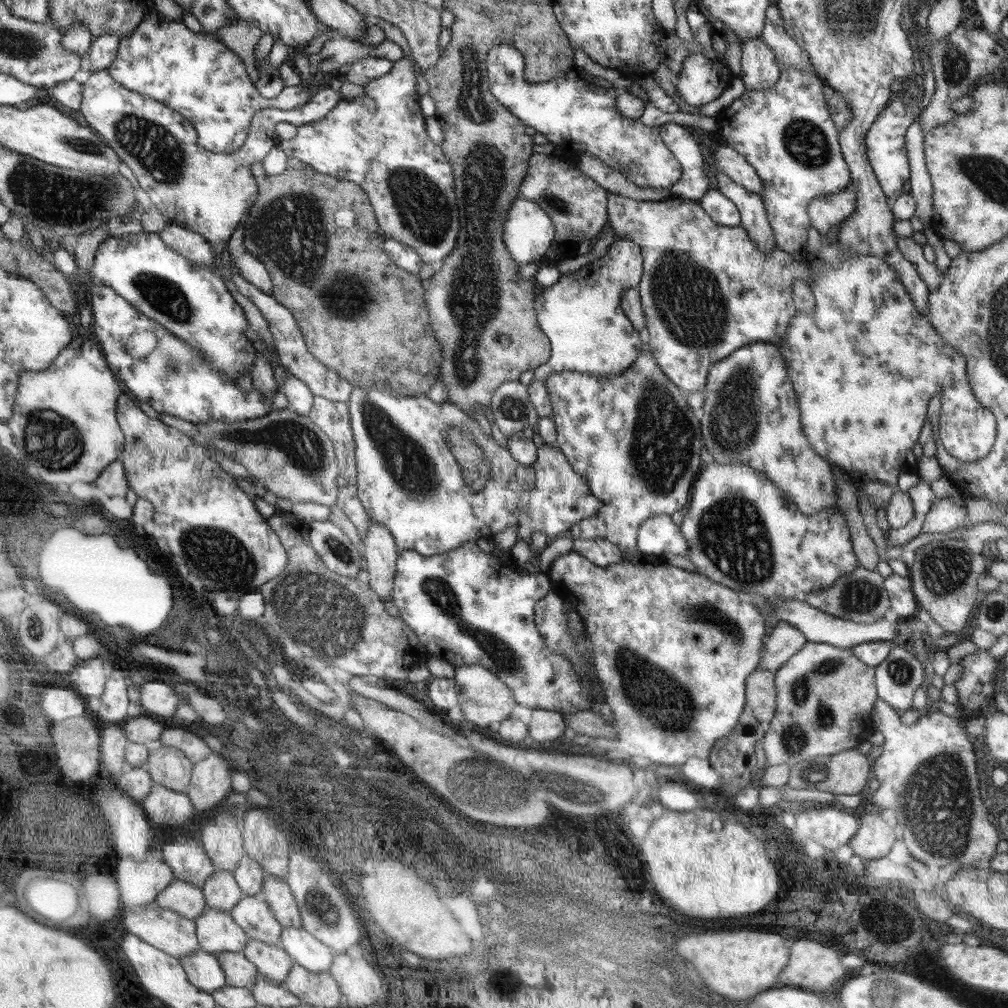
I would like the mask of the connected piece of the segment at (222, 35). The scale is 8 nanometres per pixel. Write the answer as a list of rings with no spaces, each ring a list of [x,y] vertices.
[[[240,19],[219,28],[218,40],[243,60],[250,80],[256,80],[256,82],[260,77],[258,77],[259,70],[256,68],[254,52],[263,33],[258,24]]]

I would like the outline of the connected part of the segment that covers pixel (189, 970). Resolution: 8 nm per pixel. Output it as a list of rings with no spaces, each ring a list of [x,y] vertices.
[[[201,947],[198,951],[179,960],[182,961],[188,979],[196,985],[196,988],[213,993],[227,986],[226,973],[216,954],[206,952]]]

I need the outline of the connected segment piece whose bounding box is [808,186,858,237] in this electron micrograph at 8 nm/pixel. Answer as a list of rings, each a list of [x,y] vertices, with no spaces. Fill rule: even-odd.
[[[853,186],[846,187],[835,195],[816,196],[808,205],[810,210],[811,226],[824,237],[834,226],[846,221],[858,205],[858,197]]]

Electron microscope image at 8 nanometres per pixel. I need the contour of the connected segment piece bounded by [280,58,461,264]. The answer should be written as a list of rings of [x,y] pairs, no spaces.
[[[410,58],[397,60],[395,68],[386,76],[372,80],[364,93],[356,99],[344,99],[336,104],[322,120],[301,125],[294,138],[280,141],[289,158],[304,161],[316,172],[350,180],[367,192],[379,227],[386,238],[411,246],[424,263],[440,262],[455,250],[459,224],[459,204],[455,193],[454,168],[443,148],[432,141],[427,132],[426,117],[419,105],[418,78]]]

